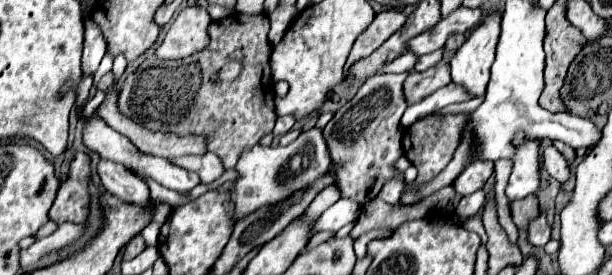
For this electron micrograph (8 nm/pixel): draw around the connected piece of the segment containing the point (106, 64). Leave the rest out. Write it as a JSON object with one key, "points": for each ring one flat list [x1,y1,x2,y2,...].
{"points":[[106,52,104,55,104,58,102,59,100,66,98,67,98,70,93,76,93,85,90,89,90,96,88,101,90,101,96,94,97,89,96,89,96,84,100,81,100,79,108,73,112,69,112,63,113,63,113,58]]}

